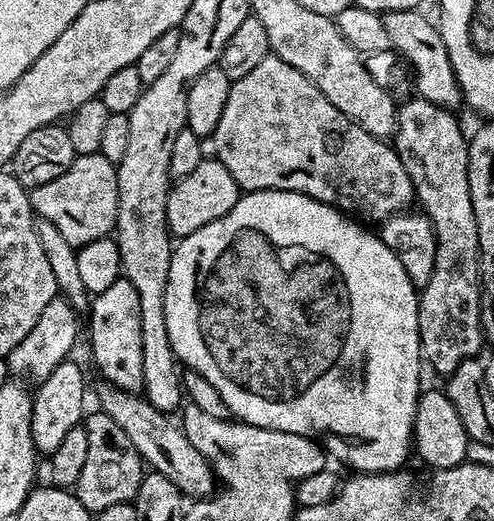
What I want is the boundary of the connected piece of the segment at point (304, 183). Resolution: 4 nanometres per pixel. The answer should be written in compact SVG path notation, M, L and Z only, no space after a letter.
M272 54L263 58L251 74L232 81L227 106L223 106L223 114L219 118L219 126L215 126L211 143L217 151L214 152L215 159L227 166L242 193L263 190L302 192L365 222L380 222L397 212L406 211L415 200L413 183L396 147L382 137L367 134L367 130L343 114L339 106L331 106L327 94L319 90L315 81L295 70L295 66L287 66L283 58Z

